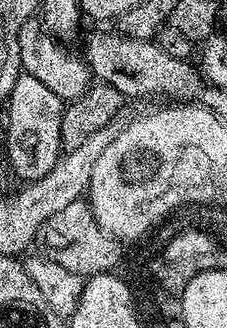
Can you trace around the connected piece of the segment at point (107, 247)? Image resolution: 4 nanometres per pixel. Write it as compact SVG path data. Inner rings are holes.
M82 199L63 207L56 215L51 215L47 223L43 223L39 234L39 245L42 245L44 256L55 263L75 271L81 278L94 277L96 273L111 273L121 261L122 242L112 237L95 219L88 200Z

